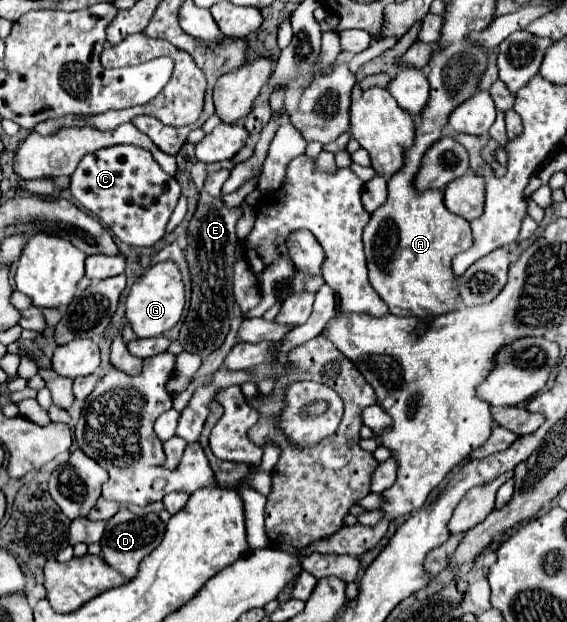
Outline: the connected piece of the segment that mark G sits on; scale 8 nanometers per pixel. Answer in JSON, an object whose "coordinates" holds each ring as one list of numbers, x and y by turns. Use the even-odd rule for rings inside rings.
{"coordinates":[[166,260,166,262,158,262,152,268,148,268,134,282,126,298,126,318,138,338,162,336,164,332,176,326,176,322,182,316,184,304,186,304,186,296,184,296,184,282,182,282,180,268,176,262]]}

